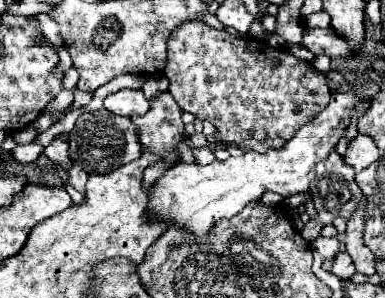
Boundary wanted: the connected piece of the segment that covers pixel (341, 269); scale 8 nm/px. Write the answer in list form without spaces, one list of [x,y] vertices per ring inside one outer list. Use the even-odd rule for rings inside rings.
[[[338,253],[338,255],[334,257],[332,273],[334,273],[336,277],[340,277],[340,279],[350,279],[354,271],[356,271],[356,269],[354,269],[354,263],[352,263],[352,259],[350,259],[348,253]]]

